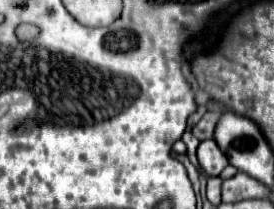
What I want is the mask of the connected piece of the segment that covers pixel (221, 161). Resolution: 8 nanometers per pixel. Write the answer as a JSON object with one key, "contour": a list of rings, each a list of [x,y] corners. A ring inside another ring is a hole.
{"contour":[[[203,140],[197,148],[197,158],[201,168],[209,174],[209,176],[219,176],[221,170],[229,164],[227,156],[219,150],[219,146],[213,140]]]}

